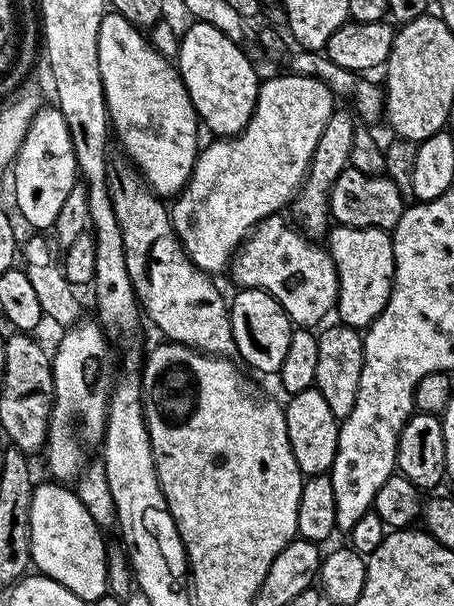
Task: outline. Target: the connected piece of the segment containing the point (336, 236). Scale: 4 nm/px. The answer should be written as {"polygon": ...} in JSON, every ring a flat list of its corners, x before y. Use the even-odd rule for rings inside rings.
{"polygon":[[337,224,328,231,328,238,339,280,336,317,341,317,338,318,340,325,364,331,381,315,383,308,387,308,393,291,395,260,390,231]]}

